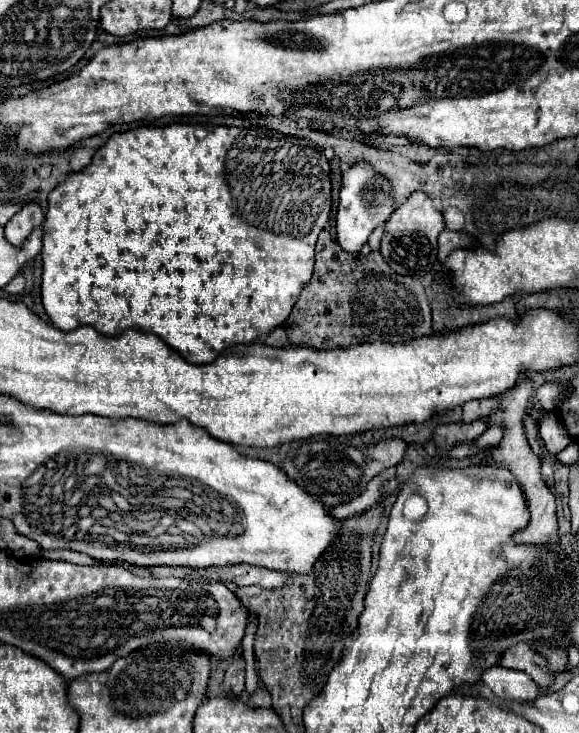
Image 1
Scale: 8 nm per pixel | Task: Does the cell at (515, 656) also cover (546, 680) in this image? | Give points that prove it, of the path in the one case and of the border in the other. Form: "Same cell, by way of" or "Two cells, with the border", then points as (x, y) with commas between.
Same cell, by way of (531, 667)

